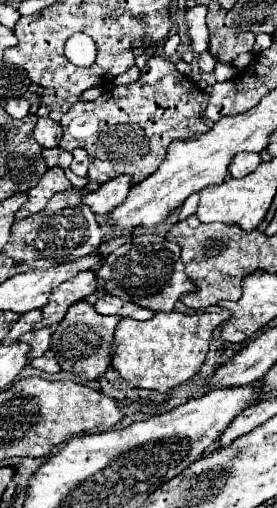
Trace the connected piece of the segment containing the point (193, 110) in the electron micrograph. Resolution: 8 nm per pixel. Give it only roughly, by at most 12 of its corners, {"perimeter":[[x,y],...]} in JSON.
{"perimeter":[[154,54],[140,80],[76,102],[60,148],[90,180],[160,166],[208,130],[204,92]]}

